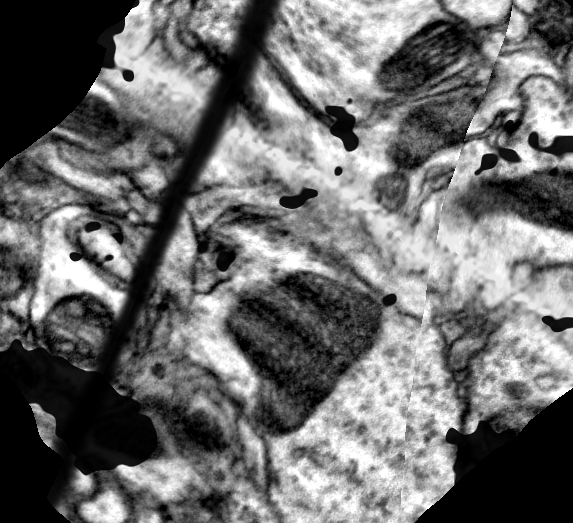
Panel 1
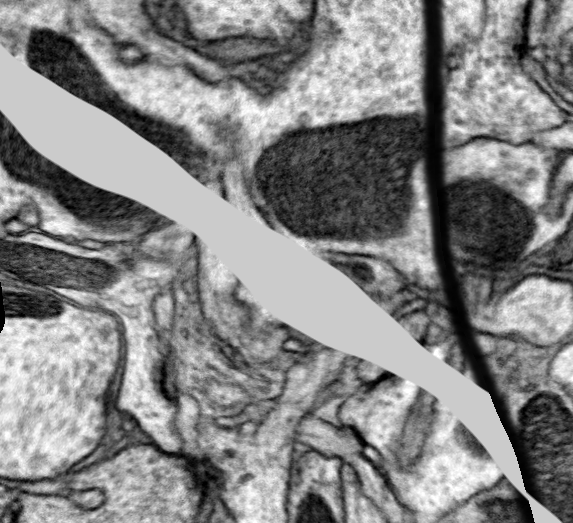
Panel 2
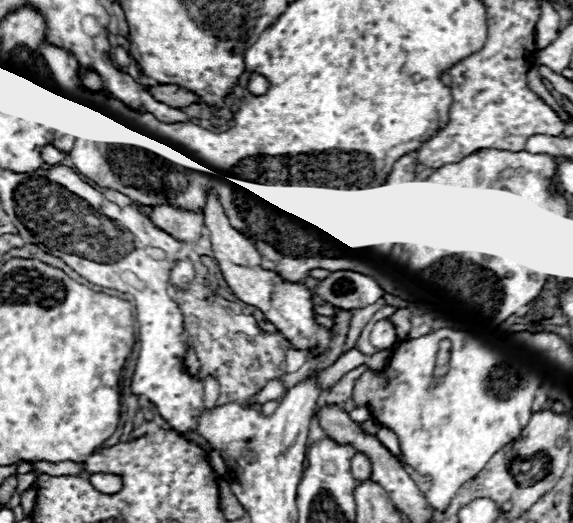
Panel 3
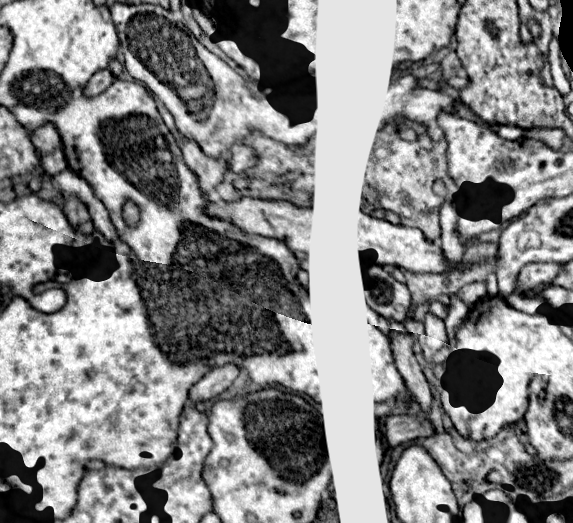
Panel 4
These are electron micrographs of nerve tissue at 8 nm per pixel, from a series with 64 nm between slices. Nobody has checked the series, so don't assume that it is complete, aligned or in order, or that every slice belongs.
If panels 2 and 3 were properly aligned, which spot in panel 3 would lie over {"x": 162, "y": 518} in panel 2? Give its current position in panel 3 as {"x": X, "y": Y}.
{"x": 180, "y": 509}

